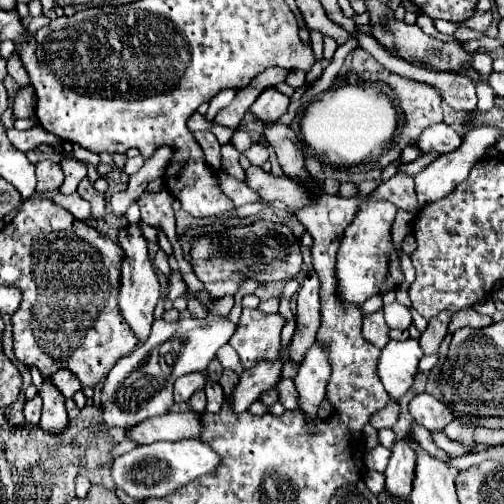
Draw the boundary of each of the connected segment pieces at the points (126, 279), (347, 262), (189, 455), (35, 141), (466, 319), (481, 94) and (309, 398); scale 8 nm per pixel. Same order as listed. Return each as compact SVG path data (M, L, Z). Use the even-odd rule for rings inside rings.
M132 224L124 232L120 232L118 244L122 246L122 250L126 254L126 258L122 262L122 288L120 288L118 302L120 302L120 310L122 310L124 320L128 322L132 332L136 334L138 346L140 346L150 336L150 328L152 328L152 322L154 322L154 308L156 308L156 302L158 302L158 296L160 296L160 284L158 284L156 270L154 270L150 256L148 256L146 238L142 236L142 232L136 224Z
M362 200L354 222L346 228L340 250L338 250L338 262L336 262L338 294L346 302L362 304L368 296L394 290L402 282L398 254L390 240L390 228L392 228L396 210L398 208L392 202L364 202Z
M178 440L177 442L154 442L148 446L138 446L128 454L122 454L114 460L112 478L118 488L128 496L144 502L148 498L160 498L176 492L184 484L200 476L208 476L220 468L220 454L216 454L202 440Z
M40 126L32 128L32 130L24 130L24 132L20 132L16 128L10 128L8 138L16 149L24 153L35 149L40 144L60 144L60 138L52 136L50 132L46 132Z
M472 308L468 310L462 310L462 312L456 312L452 316L452 322L450 322L450 332L454 332L456 328L464 328L464 326L470 326L470 328L486 328L488 324L494 324L494 320L490 316L482 316L478 312L474 312Z
M486 84L476 86L476 92L478 92L478 110L490 110L494 106L494 92L490 90L490 86Z
M314 342L312 348L306 352L298 376L294 378L300 394L300 410L306 412L310 418L316 418L318 404L324 400L328 376L330 376L328 356L320 348L320 344Z

